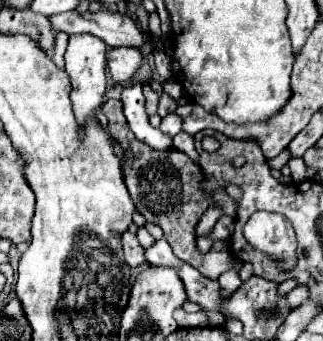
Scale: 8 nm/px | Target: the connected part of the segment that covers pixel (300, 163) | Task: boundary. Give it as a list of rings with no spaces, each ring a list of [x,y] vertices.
[[[292,157],[290,161],[288,161],[288,165],[290,165],[290,169],[292,169],[292,179],[296,181],[296,183],[300,183],[300,181],[304,181],[306,179],[306,163],[304,163],[304,159],[298,159],[298,157]]]

